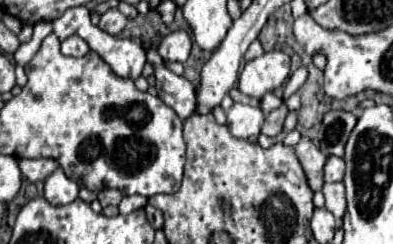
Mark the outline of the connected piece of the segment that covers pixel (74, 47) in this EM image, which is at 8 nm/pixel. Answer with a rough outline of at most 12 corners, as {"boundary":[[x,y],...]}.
{"boundary":[[78,35],[62,41],[62,55],[84,57],[88,43]]}

